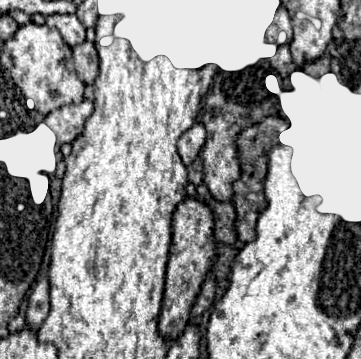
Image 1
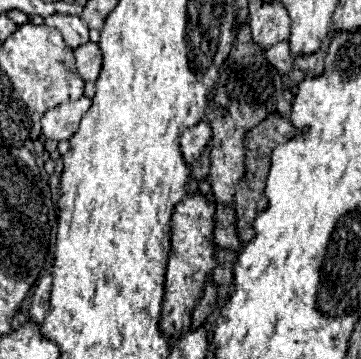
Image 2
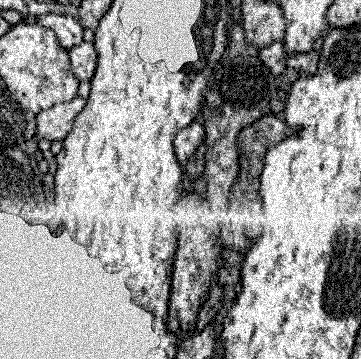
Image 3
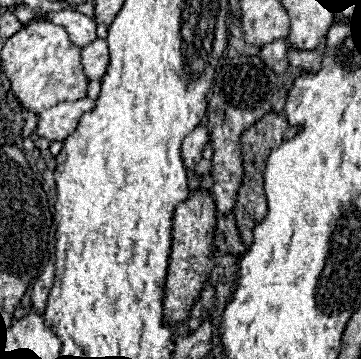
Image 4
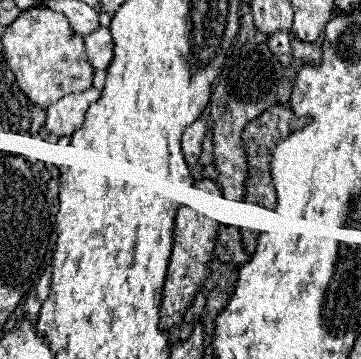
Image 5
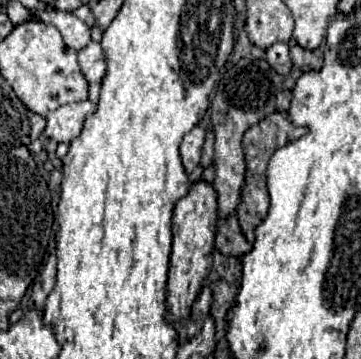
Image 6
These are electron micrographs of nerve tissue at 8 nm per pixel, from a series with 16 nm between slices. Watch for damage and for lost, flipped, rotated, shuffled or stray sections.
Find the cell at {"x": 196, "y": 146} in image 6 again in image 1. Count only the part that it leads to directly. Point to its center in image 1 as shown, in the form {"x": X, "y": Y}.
{"x": 190, "y": 146}

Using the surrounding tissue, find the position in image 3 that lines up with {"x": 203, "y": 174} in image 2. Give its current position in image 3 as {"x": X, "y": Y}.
{"x": 197, "y": 174}

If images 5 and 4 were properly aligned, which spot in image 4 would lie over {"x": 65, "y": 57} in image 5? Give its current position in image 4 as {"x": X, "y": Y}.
{"x": 61, "y": 68}

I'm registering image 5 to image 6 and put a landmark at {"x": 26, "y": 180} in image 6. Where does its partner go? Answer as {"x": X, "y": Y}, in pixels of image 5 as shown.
{"x": 23, "y": 192}

